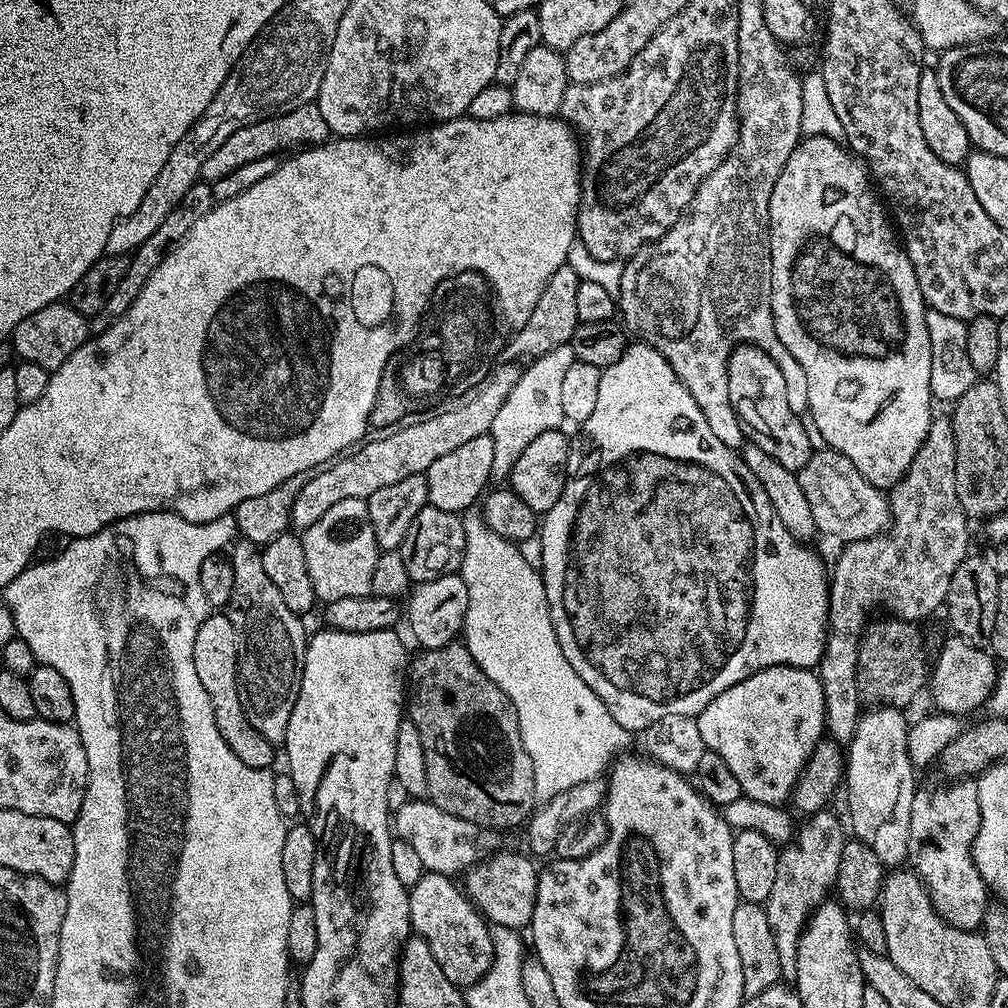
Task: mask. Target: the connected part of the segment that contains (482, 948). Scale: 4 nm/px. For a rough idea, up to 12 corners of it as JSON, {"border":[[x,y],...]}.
{"border":[[453,877],[408,889],[412,932],[450,982],[476,984],[492,928]]}

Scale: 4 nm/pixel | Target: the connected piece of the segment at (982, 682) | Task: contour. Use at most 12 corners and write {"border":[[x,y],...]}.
{"border":[[953,635],[933,661],[937,711],[962,718],[987,705],[998,664]]}

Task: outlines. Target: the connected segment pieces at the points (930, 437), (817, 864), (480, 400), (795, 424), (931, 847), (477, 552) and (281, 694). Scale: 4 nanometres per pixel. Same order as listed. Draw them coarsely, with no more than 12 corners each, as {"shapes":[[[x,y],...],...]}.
{"shapes":[[[937,415],[890,531],[841,547],[818,665],[827,735],[862,715],[876,607],[921,622],[969,555],[956,431]],[[813,812],[779,849],[762,905],[780,975],[796,978],[809,916],[835,889],[846,839]],[[521,369],[305,479],[290,524],[363,500],[487,436]],[[756,344],[728,355],[728,389],[751,443],[797,473],[813,437],[790,410],[778,362]],[[972,778],[917,787],[908,851],[940,917],[983,925]],[[464,520],[462,640],[510,698],[543,802],[630,734],[566,662],[544,577]],[[231,548],[238,690],[250,726],[280,746],[309,633],[262,567]]]}

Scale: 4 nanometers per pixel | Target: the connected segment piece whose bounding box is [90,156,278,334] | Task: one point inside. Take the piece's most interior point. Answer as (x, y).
(201, 197)

